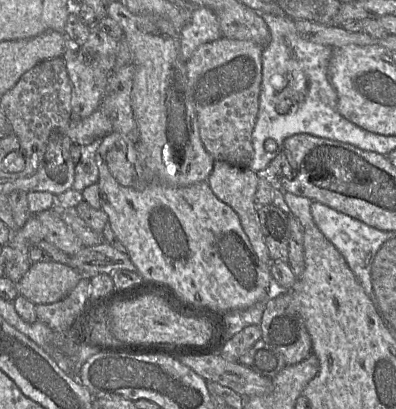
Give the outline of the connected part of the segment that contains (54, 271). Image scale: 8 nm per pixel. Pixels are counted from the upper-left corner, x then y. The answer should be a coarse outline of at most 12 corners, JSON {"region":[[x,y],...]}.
{"region":[[32,263],[16,283],[35,305],[65,298],[82,278],[68,265]]}

